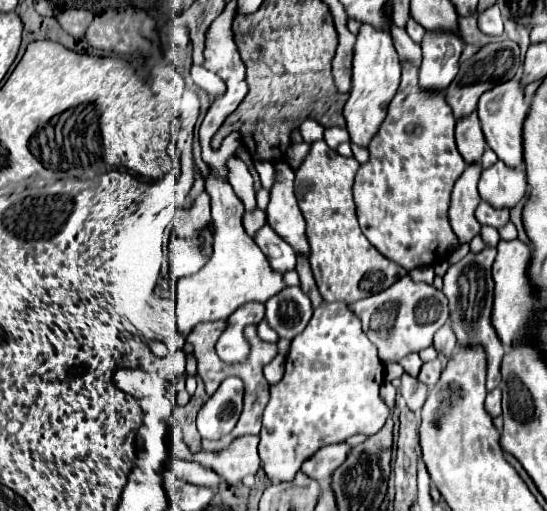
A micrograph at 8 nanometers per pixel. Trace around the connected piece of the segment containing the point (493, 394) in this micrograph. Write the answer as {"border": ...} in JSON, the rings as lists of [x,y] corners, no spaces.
{"border":[[[498,387],[488,393],[488,397],[486,397],[486,411],[492,417],[498,417],[502,413],[502,409],[500,409],[500,389]]]}

